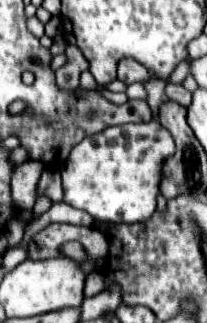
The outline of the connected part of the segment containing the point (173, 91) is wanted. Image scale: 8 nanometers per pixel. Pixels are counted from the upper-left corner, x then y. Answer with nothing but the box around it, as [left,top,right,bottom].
[165,83,191,107]

